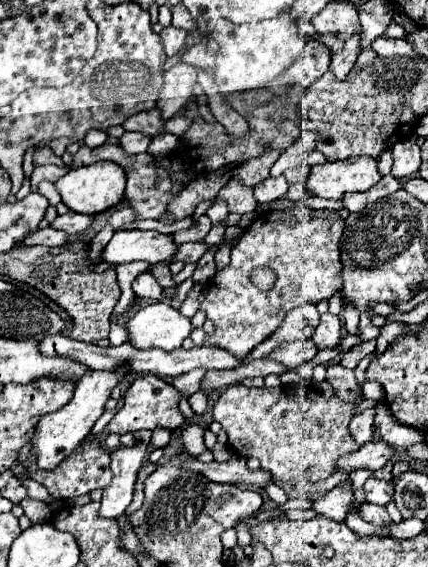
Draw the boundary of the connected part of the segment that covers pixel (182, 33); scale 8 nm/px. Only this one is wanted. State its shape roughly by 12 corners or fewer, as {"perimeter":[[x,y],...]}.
{"perimeter":[[167,27],[161,41],[167,57],[183,47],[187,31]]}

